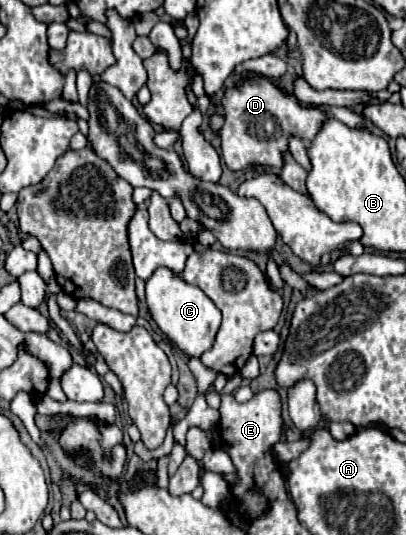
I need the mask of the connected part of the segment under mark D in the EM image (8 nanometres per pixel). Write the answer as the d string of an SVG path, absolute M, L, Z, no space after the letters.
M250 75L236 87L230 87L222 99L222 107L226 117L222 127L222 151L224 163L232 171L256 163L268 165L270 169L284 167L284 151L288 151L290 137L296 135L310 143L316 131L320 131L320 123L328 119L320 107L302 107L294 95L280 91L278 85L260 75Z

